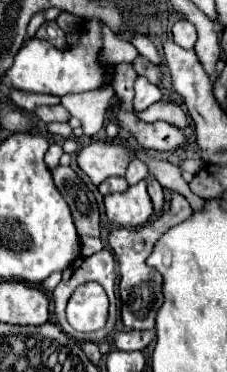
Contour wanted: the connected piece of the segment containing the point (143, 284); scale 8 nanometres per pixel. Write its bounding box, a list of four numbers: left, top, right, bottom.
[109,193,193,331]

